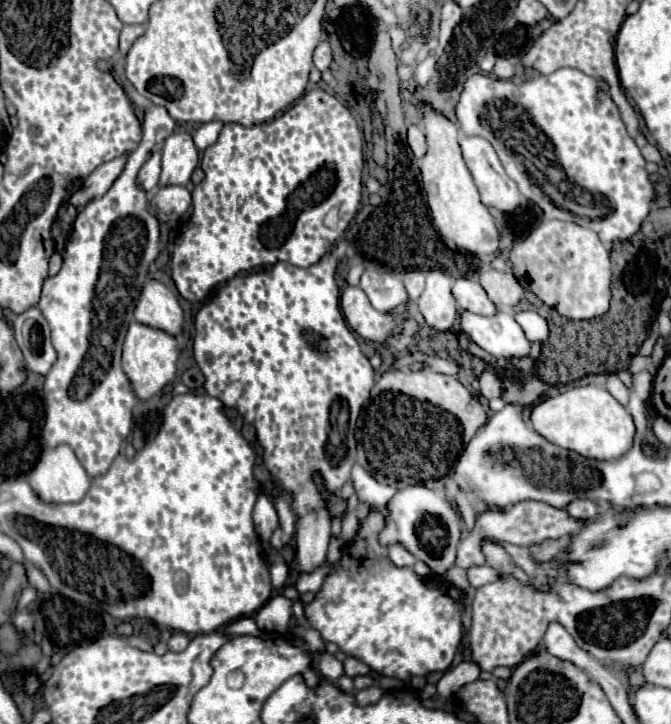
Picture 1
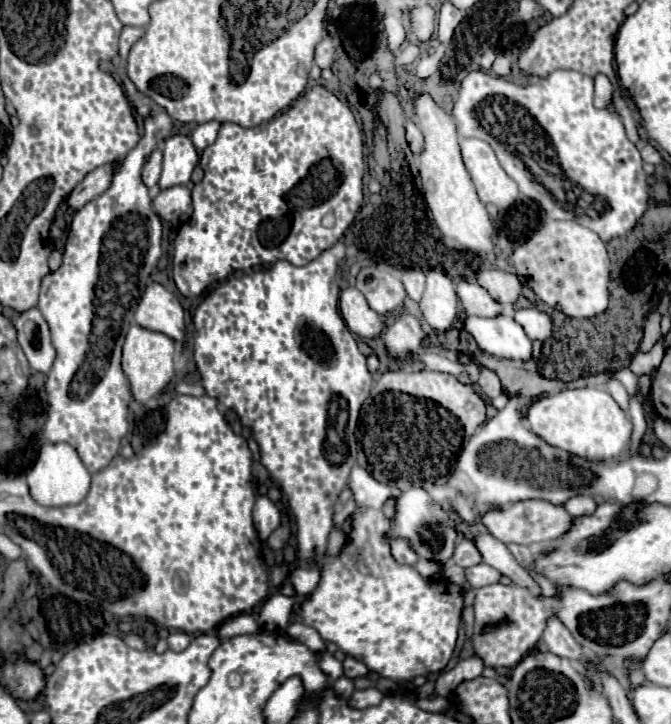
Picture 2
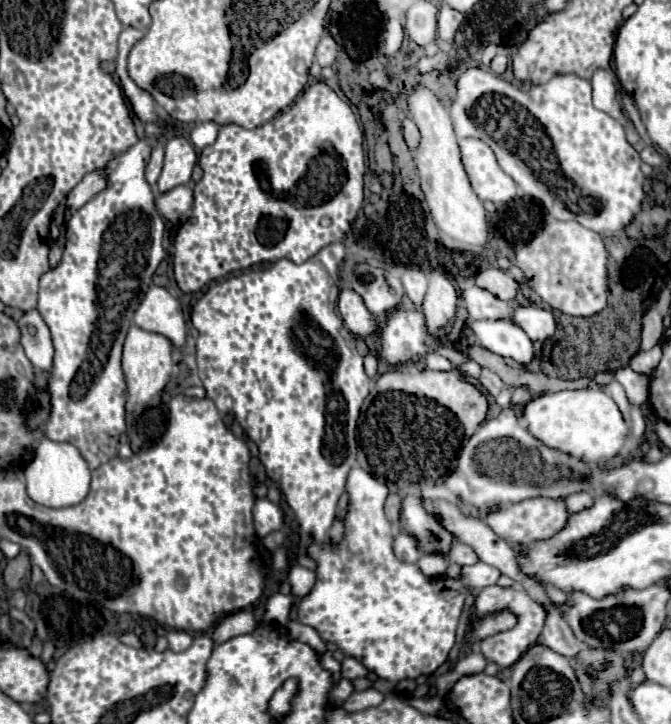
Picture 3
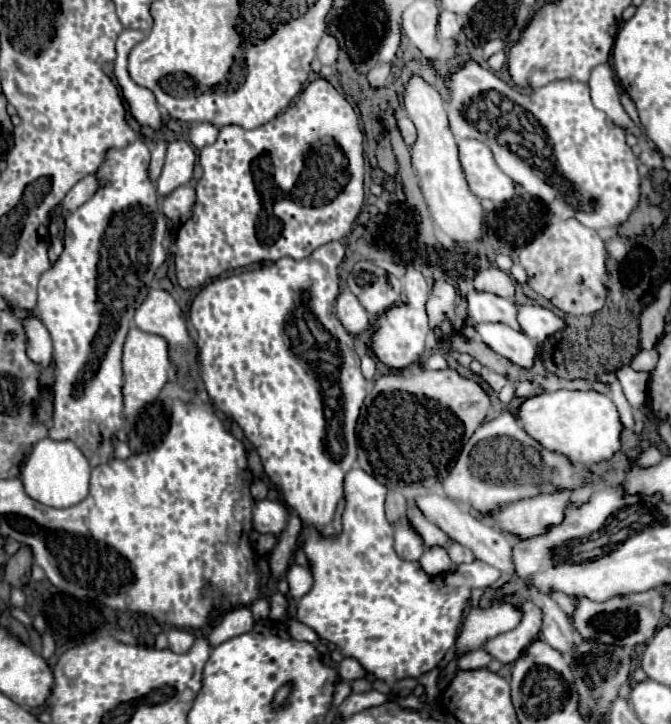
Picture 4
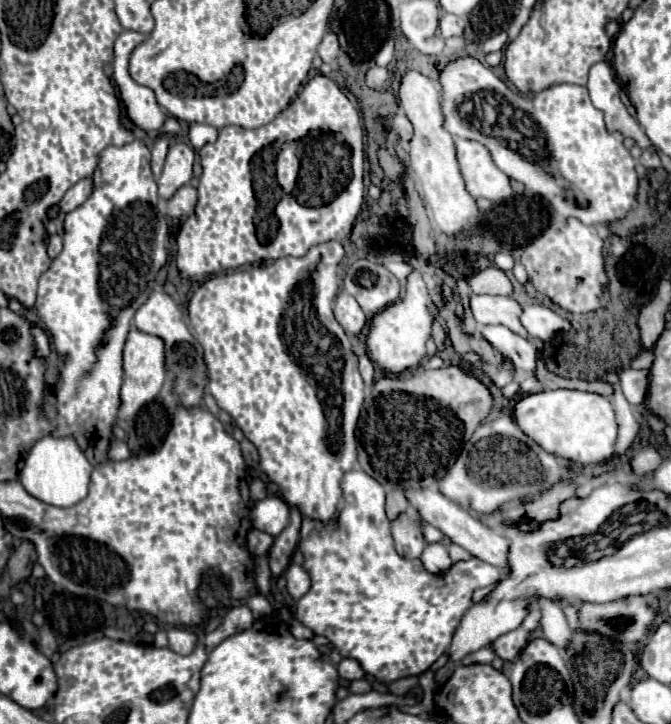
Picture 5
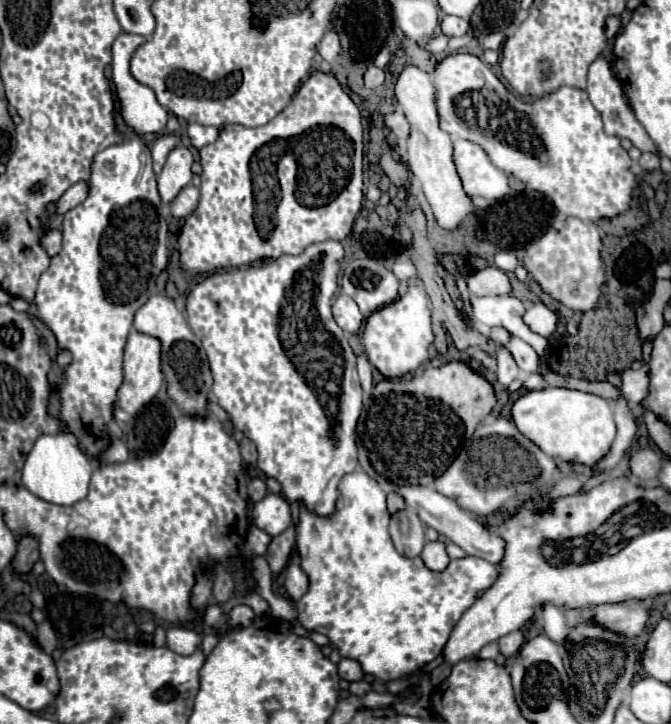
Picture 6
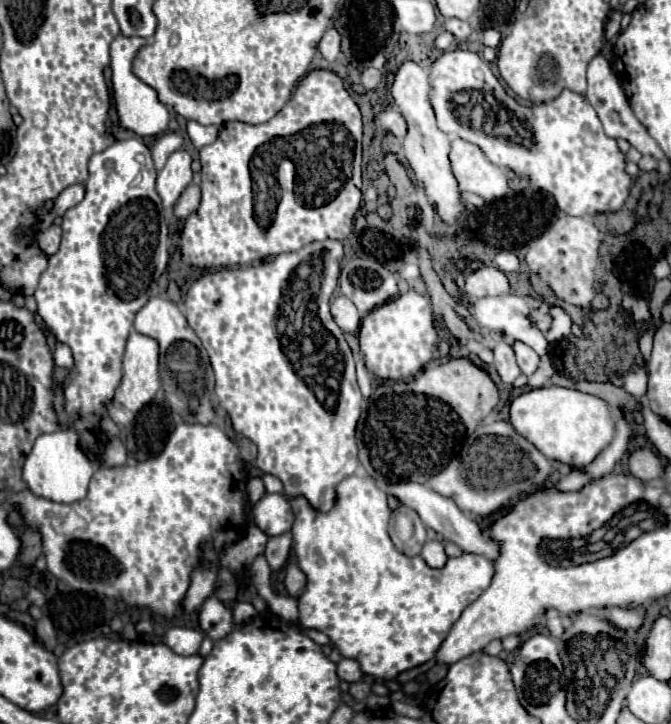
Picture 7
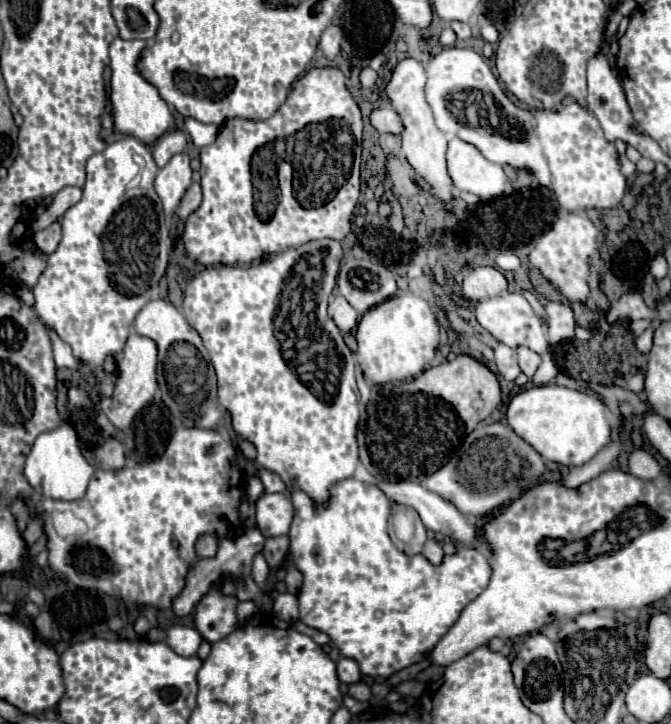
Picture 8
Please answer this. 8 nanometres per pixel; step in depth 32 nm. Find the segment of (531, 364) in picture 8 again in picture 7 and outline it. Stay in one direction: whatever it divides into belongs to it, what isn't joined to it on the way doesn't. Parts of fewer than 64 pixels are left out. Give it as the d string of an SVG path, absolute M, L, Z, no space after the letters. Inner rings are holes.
M516 340L516 344L512 344L512 350L514 350L514 354L516 354L516 360L518 360L520 370L522 370L526 376L534 374L536 368L538 368L540 356L538 356L532 348L528 348L524 342L518 342L518 340Z

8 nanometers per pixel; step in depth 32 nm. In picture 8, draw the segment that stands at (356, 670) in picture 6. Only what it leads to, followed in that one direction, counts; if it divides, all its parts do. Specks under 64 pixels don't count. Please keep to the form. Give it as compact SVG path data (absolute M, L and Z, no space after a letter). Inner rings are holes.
M340 658L338 662L338 678L346 684L354 684L354 682L360 682L362 674L360 674L360 668L354 660L348 660L348 658Z

